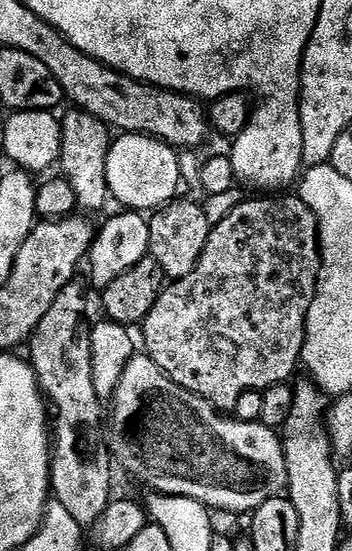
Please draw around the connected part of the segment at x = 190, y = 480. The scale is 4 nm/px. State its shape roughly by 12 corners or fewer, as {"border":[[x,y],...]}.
{"border":[[146,355],[106,417],[149,490],[251,514],[288,487],[284,442]]}

